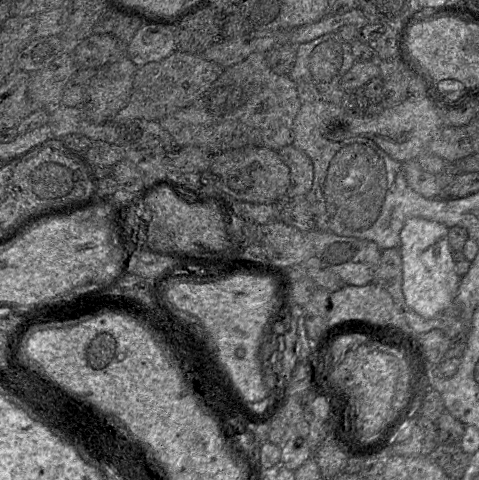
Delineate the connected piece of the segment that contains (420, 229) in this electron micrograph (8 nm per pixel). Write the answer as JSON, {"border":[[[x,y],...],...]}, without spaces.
{"border":[[[420,217],[408,219],[400,232],[399,251],[402,258],[402,291],[406,304],[425,319],[455,302],[460,277],[456,273],[452,249],[448,242],[449,228],[439,222]]]}

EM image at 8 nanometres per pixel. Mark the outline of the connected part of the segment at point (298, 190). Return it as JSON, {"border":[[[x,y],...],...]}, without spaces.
{"border":[[[293,145],[284,147],[278,154],[290,169],[290,186],[286,199],[305,197],[313,184],[314,171],[311,160]]]}

